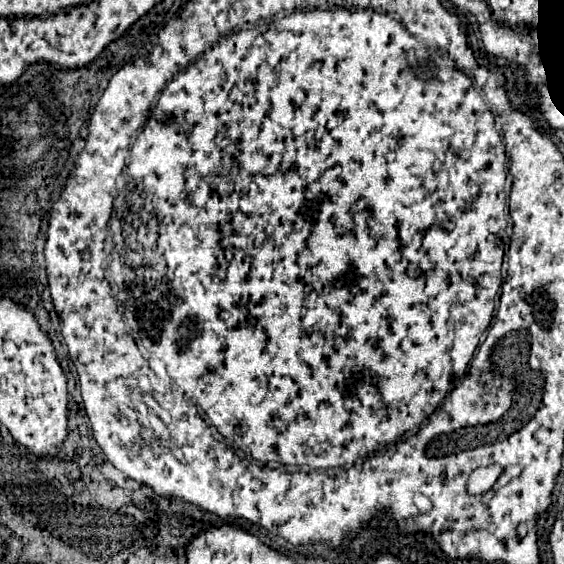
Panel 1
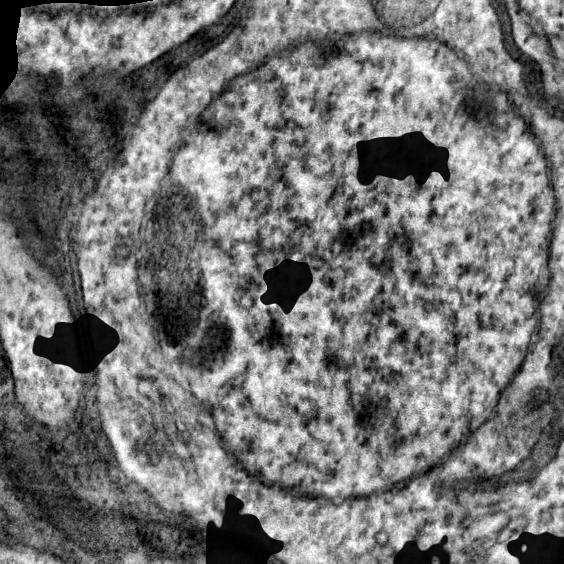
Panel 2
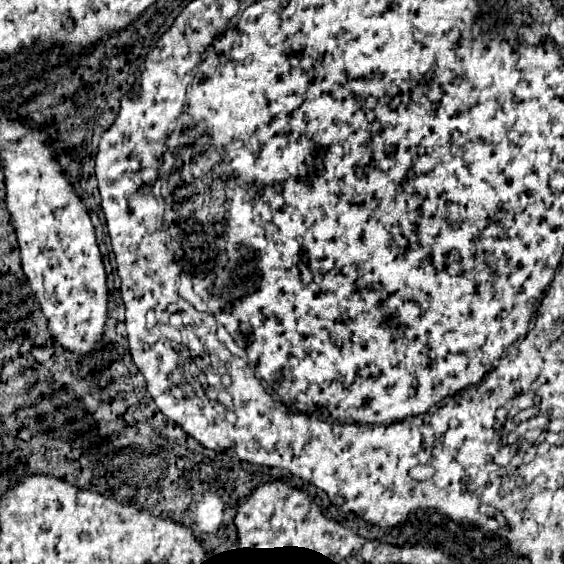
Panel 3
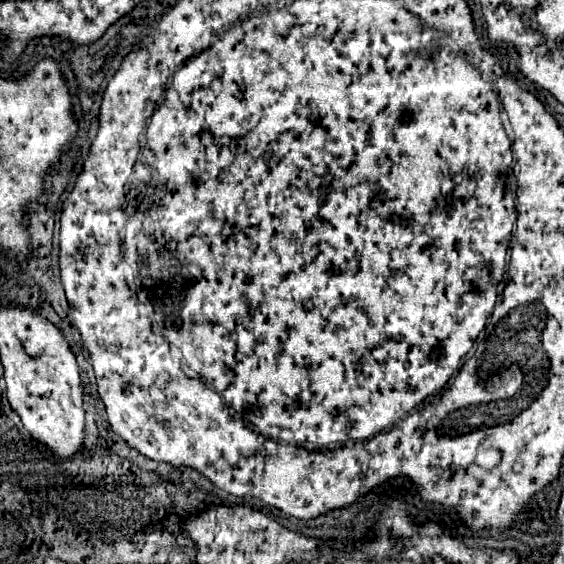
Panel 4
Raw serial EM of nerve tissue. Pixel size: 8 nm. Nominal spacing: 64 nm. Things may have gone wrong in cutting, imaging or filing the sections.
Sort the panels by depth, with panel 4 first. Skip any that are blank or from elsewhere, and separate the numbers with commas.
4, 1, 2, 3

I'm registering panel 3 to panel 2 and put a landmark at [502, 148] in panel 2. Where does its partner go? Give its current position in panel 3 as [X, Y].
[520, 63]

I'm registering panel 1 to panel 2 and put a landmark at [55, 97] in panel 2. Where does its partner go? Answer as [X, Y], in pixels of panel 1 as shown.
[0, 110]

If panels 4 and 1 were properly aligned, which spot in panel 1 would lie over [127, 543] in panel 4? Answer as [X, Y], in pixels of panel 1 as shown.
[112, 559]

